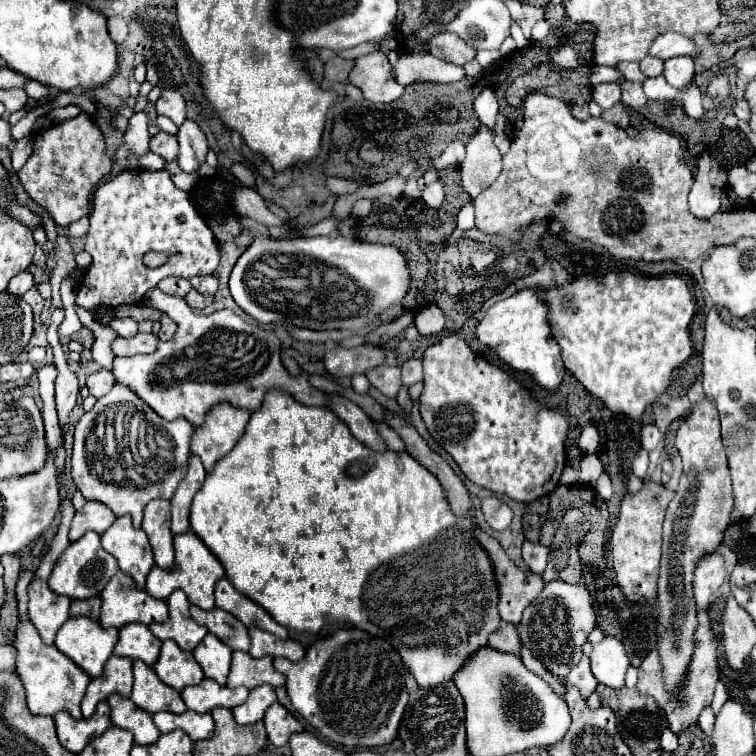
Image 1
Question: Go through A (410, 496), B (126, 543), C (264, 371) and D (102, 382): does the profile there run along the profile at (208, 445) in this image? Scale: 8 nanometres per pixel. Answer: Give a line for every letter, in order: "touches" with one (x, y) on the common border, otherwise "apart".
A: touches (234, 446)
B: apart
C: touches (220, 404)
D: apart

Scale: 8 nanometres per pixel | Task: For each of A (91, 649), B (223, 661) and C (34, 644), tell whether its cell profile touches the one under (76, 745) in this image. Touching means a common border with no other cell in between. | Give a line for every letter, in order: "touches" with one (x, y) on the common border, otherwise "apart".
A: apart
B: apart
C: touches (69, 714)

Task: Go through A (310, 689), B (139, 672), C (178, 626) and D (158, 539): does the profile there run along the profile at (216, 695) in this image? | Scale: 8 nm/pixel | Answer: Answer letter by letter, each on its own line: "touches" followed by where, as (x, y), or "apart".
A: apart
B: touches (183, 700)
C: apart
D: apart

